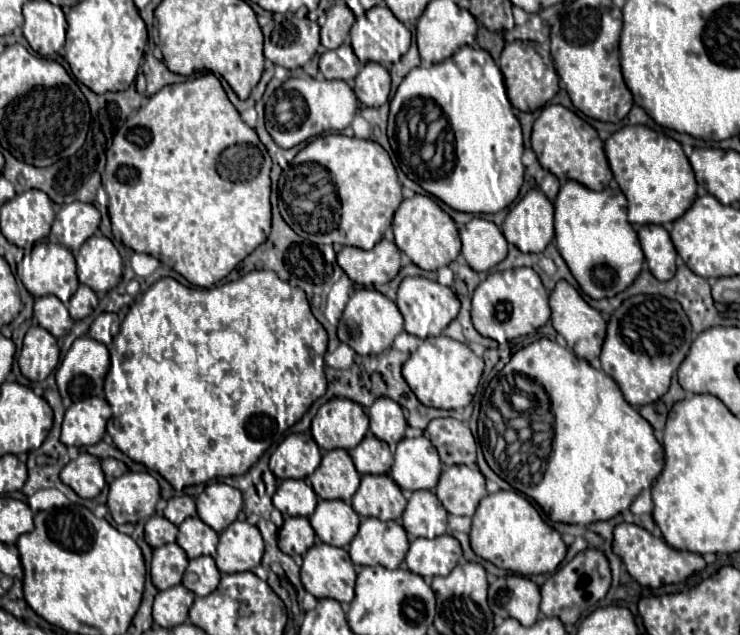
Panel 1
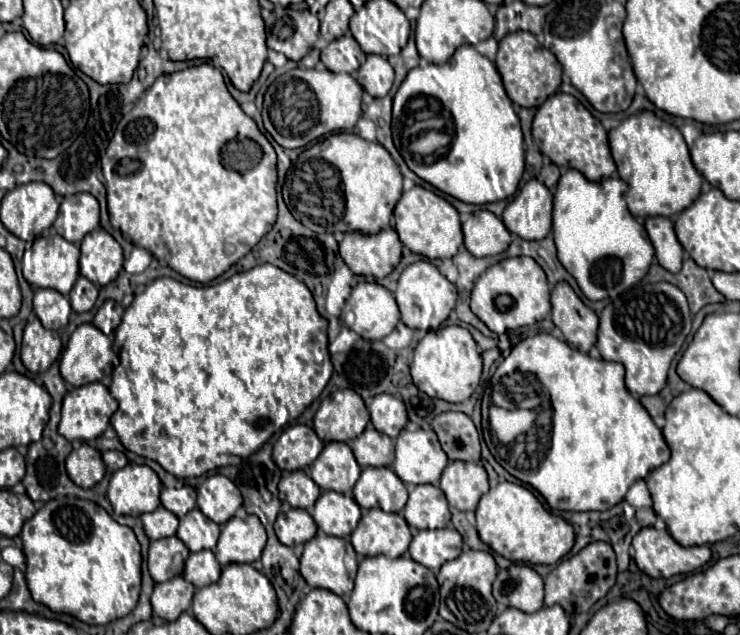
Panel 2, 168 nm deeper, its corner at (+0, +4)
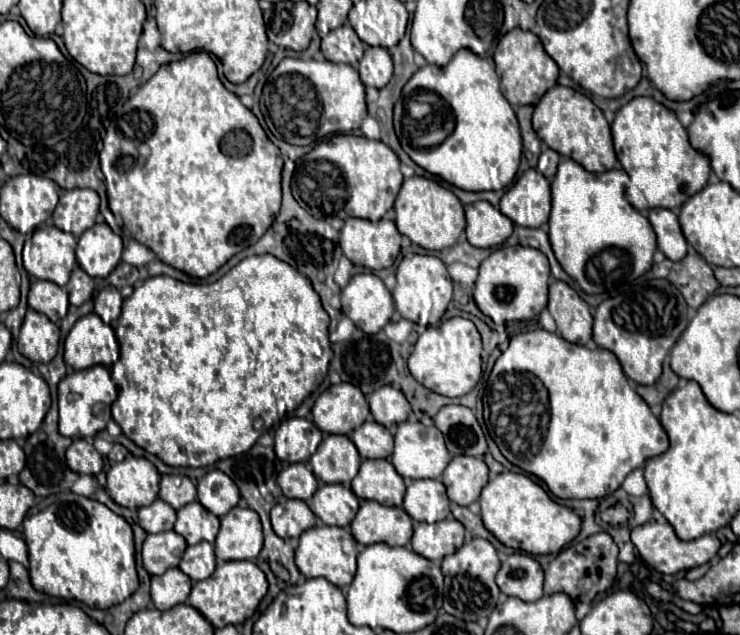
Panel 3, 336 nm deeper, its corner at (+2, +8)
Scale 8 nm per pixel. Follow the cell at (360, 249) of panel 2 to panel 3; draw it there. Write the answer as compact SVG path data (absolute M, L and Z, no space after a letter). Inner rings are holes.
M346 219L340 231L342 253L366 269L378 271L392 267L400 253L402 235L394 221L380 219L376 223L366 219Z

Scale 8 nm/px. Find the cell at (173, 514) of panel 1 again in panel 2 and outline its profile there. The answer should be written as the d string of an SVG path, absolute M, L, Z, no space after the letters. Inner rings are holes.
M190 485L166 487L160 495L160 501L168 511L182 517L184 513L188 513L196 507L196 489L190 487Z

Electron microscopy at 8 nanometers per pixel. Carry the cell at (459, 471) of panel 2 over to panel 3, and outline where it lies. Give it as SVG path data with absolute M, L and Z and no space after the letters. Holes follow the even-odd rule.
M454 457L442 473L442 483L450 501L466 507L480 497L482 487L488 483L488 467L478 457Z

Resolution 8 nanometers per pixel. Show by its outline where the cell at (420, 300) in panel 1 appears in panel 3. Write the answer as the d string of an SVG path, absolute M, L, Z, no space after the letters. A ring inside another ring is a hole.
M432 255L404 257L396 271L396 287L392 291L392 297L394 297L396 311L404 319L418 323L422 327L436 325L442 319L448 303L452 301L452 279L446 271L446 265Z

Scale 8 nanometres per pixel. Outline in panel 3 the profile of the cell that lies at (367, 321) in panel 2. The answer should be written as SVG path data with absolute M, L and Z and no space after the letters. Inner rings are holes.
M360 273L342 289L342 309L364 333L378 333L394 313L394 301L382 279Z

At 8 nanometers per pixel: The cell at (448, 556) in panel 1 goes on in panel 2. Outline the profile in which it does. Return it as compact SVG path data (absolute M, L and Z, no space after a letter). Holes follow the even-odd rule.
M424 529L418 531L410 543L410 557L428 569L438 571L446 561L456 559L462 553L462 537L456 529Z

